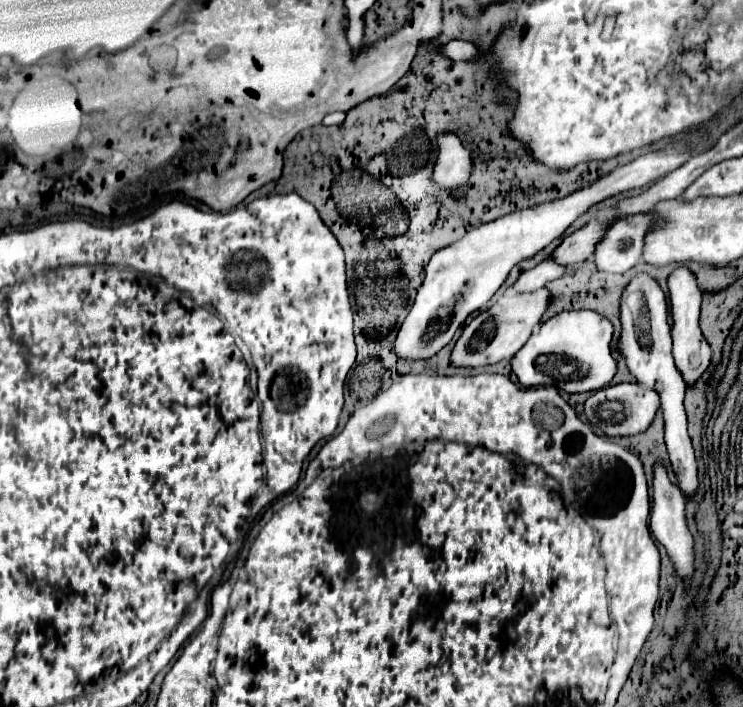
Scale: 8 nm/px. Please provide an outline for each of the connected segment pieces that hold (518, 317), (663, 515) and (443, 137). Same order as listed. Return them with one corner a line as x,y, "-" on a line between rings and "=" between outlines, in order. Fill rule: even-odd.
539,289
535,293
525,295
503,295
501,301
495,301
489,311
479,313
469,325
465,325
461,337
457,339
451,351
451,365
453,367
485,367
499,363
503,359
511,359
529,339
535,325
539,325
541,315
549,305
551,293
547,289
=
655,463
655,469
653,469
653,507
651,507
651,525
649,527
651,527
651,535
671,555
679,577
683,577
683,579
691,577
691,573
693,573
693,535
689,533
687,521
685,521
685,499
683,499
679,487
671,483
663,463
=
437,133
437,159
433,163
431,181
447,189
457,189
471,177
471,167
475,167
473,155
457,137
457,133

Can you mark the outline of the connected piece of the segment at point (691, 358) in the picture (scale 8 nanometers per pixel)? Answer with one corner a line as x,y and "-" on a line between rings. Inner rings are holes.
675,267
669,275
669,303
671,303
671,317
673,317
673,355
679,371
683,373
685,381
691,385
709,365
711,347
707,345
705,337
699,329
699,305
701,305
701,289
697,285
697,277
689,267

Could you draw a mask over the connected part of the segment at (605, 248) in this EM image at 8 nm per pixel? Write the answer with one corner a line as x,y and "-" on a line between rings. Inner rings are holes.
631,215
631,219
623,219
623,223
615,223
607,235
603,235
603,243
595,247
593,261
599,271
607,273
625,273
633,265
641,261
643,237
651,225
651,217
647,215

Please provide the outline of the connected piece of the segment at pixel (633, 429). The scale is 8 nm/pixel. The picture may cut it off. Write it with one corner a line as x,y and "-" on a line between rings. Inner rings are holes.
619,383
613,387
609,385
599,391
593,391
585,401
585,417
589,425
597,427
597,431
607,437
643,433
653,421
657,409
659,409
659,395
653,389
647,389
639,383

